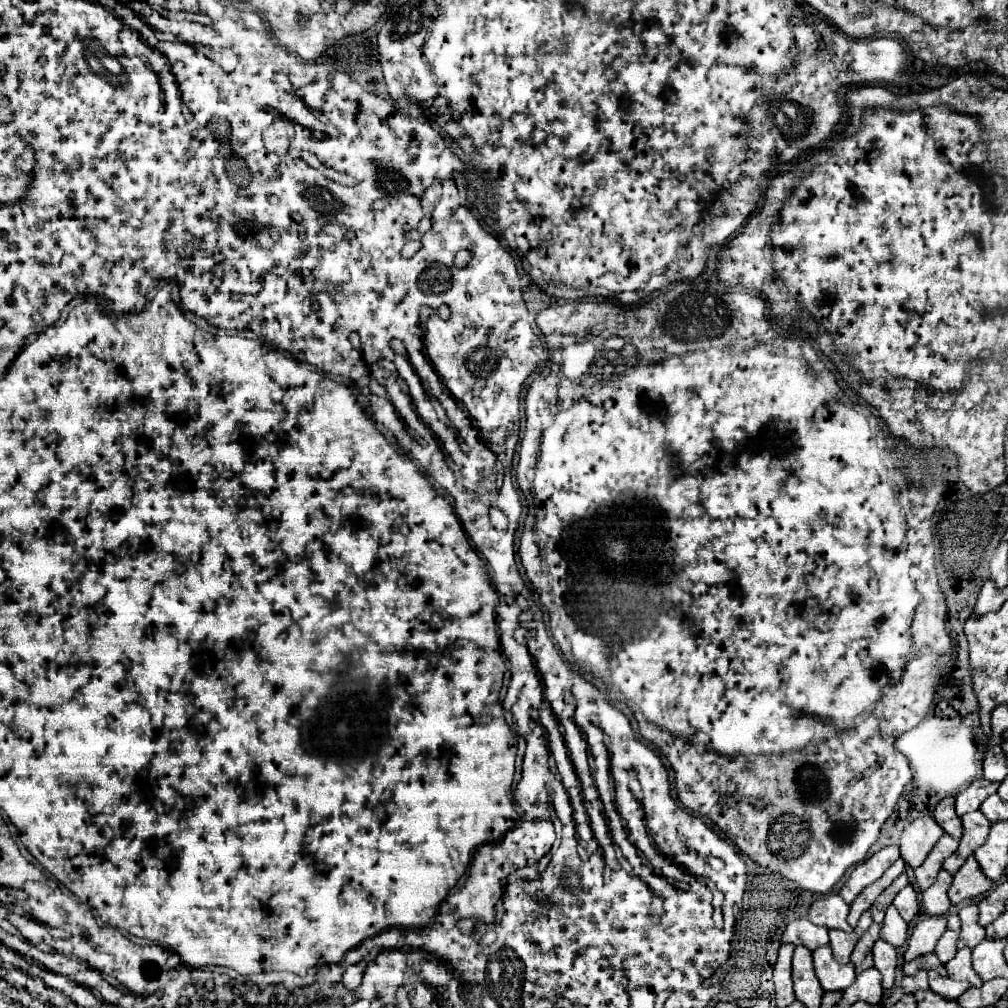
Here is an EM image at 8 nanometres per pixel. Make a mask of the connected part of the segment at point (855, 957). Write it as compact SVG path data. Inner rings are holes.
M873 923L873 925L865 931L865 935L857 941L857 945L855 945L853 953L851 953L851 963L855 965L855 973L857 973L857 975L863 973L865 969L873 967L873 953L871 953L871 947L873 947L873 943L879 939L881 927L883 927L883 925Z

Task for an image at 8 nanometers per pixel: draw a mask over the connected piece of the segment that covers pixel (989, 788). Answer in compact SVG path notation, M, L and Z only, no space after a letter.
M977 779L975 783L971 783L967 789L963 789L963 791L955 797L955 799L957 799L957 803L955 803L957 815L961 817L961 815L965 815L965 813L969 813L969 811L979 809L981 803L983 803L989 795L997 793L997 787L999 787L999 783L991 783L991 781L987 781L987 779Z

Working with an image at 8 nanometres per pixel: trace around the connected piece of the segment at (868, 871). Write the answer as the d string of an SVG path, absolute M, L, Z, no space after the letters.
M885 847L881 851L877 851L873 857L865 859L863 863L859 863L851 877L847 879L847 883L841 887L839 895L843 897L845 903L853 903L853 899L873 881L877 881L895 861L899 859L899 849L897 847Z

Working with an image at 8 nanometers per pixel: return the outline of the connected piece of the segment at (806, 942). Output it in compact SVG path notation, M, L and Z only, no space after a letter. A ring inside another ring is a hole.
M801 917L797 921L791 921L781 937L781 943L791 943L791 945L803 945L811 951L815 951L817 947L823 947L829 943L827 937L827 929L819 927L815 923L811 923L807 917Z

